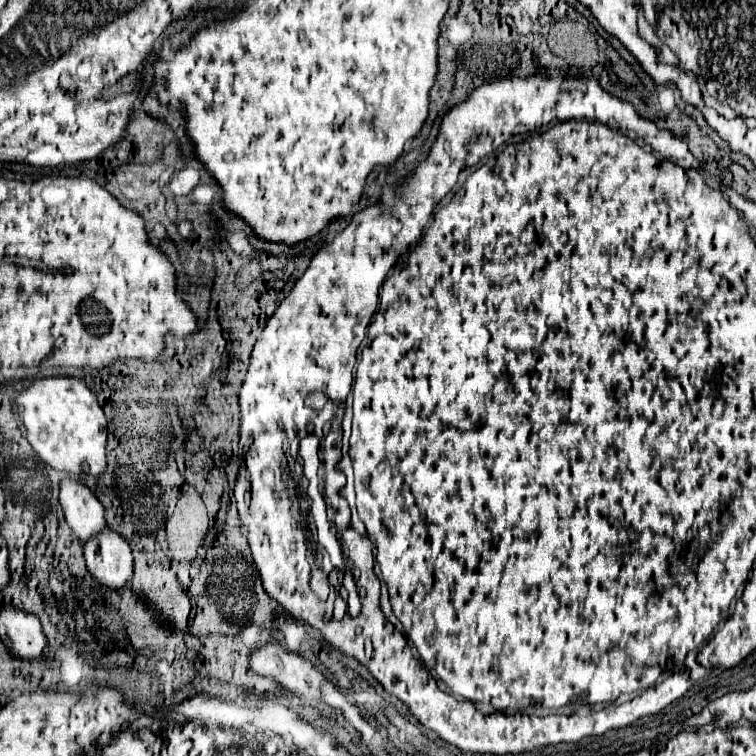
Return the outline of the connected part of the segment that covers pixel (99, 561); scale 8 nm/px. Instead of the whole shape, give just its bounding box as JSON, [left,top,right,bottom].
[84,528,132,590]

